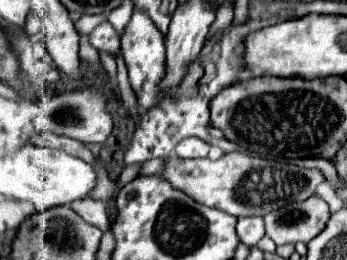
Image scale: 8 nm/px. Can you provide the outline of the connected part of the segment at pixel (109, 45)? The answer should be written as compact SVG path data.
M103 23L99 25L93 33L91 33L91 45L95 49L105 49L105 51L111 51L111 53L117 53L119 49L119 35L117 31L111 27L111 23Z

